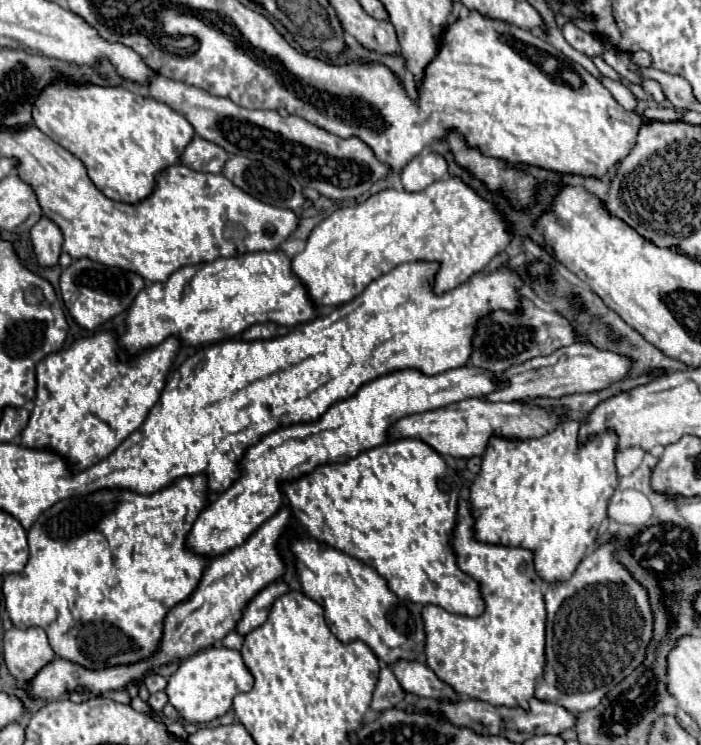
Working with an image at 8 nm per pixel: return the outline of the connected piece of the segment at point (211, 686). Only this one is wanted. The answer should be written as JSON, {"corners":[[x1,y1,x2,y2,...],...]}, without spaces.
{"corners":[[212,645,202,653,196,653,180,663,176,673,168,679,168,699,180,711,180,715,190,723,208,723,226,715,232,707,232,699,238,693,250,691,254,687,254,677,244,665,240,651,228,649,224,645]]}

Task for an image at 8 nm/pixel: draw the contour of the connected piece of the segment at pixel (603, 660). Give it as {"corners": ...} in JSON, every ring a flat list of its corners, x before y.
{"corners":[[616,535,610,541,598,545,598,549,586,555,574,575,566,581,544,581,542,593,546,601,546,657,548,665,544,667,544,681,536,689,540,701,550,701,564,705,572,711,588,711,596,707,608,691,624,681,636,667,646,659,646,649,654,639,654,611,650,605,648,589,614,557]]}

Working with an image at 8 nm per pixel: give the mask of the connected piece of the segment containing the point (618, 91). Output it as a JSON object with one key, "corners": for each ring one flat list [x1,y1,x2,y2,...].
{"corners":[[604,77,600,82,612,93,624,109,630,112,636,111,638,105,637,97,630,90,614,82,609,77]]}

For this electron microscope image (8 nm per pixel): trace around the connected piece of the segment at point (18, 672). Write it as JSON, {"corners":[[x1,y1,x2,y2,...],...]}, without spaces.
{"corners":[[10,629,2,637,2,655,18,683,30,683,42,667,56,659,44,629]]}

